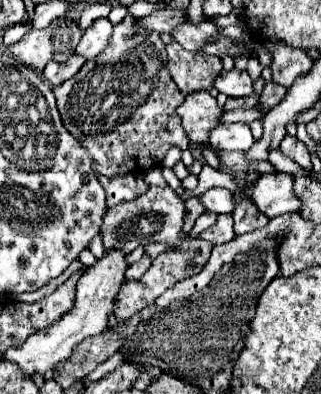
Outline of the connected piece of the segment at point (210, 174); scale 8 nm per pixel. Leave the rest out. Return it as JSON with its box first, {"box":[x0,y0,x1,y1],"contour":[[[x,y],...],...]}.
{"box":[189,148,239,196],"contour":[[[189,148],[194,159],[198,160],[202,163],[202,170],[198,175],[198,185],[191,192],[191,195],[199,196],[203,192],[209,190],[209,188],[213,187],[224,187],[229,189],[232,193],[239,190],[239,184],[234,181],[231,175],[223,173],[221,171],[217,171],[214,168],[210,167],[202,154]]]}

